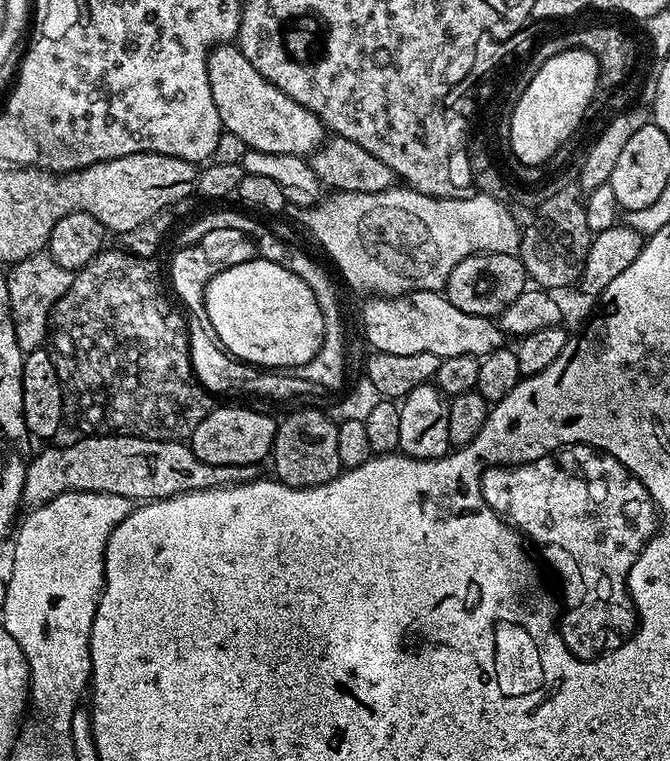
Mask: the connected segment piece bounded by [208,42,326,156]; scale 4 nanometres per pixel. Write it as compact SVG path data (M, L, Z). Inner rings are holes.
M235 43L217 44L209 51L208 81L223 131L232 132L249 149L304 156L325 139L326 129L319 118L262 78Z

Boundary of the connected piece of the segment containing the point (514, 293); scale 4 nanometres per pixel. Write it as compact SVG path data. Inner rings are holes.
M476 252L473 256L462 258L462 262L458 262L454 270L450 270L442 292L449 302L458 306L458 310L466 310L466 314L492 318L503 312L527 286L527 268L519 255Z

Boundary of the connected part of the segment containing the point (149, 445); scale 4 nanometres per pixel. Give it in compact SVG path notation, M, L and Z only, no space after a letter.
M84 434L65 448L48 448L28 460L28 473L24 479L23 503L28 506L44 504L61 496L63 492L109 492L124 496L130 502L151 502L181 496L184 492L197 492L210 488L228 488L231 484L245 484L257 479L255 464L231 464L214 466L202 462L184 440L151 440L145 436L127 434Z

